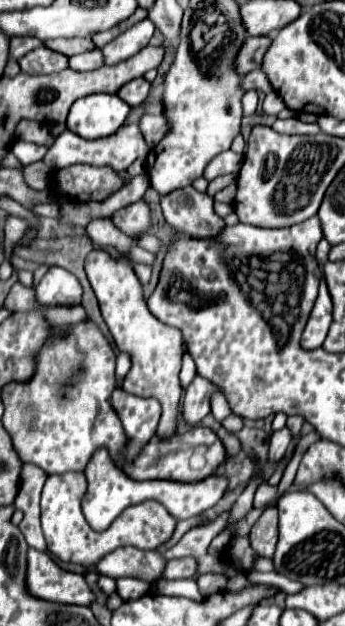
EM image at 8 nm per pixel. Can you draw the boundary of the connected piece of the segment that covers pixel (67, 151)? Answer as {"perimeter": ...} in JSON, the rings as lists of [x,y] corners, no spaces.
{"perimeter":[[[123,125],[123,129],[119,129],[119,133],[113,133],[111,137],[103,137],[103,139],[93,139],[93,141],[91,139],[81,139],[79,135],[75,135],[71,131],[63,131],[55,139],[55,143],[49,147],[43,161],[51,169],[61,169],[61,167],[67,167],[67,165],[73,165],[73,163],[89,163],[89,165],[97,165],[97,167],[111,165],[115,171],[123,173],[123,171],[129,169],[129,165],[135,159],[145,159],[147,153],[149,153],[149,147],[147,147],[139,127],[137,125]]]}

